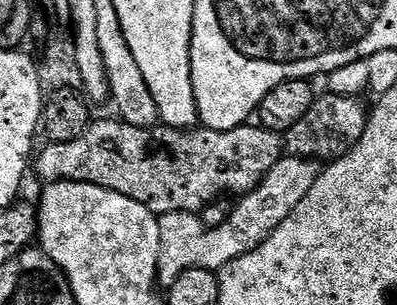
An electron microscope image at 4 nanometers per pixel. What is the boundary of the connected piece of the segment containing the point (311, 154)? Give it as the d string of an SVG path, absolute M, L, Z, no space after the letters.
M331 93L314 97L307 116L303 116L303 120L295 124L295 128L285 131L284 149L298 158L314 160L342 158L360 140L369 123L369 110L361 101L362 99L357 96L348 98Z

